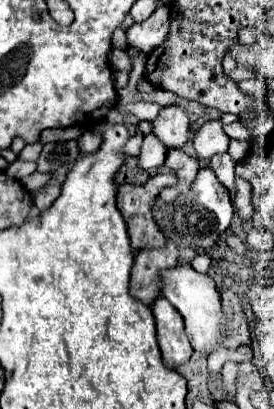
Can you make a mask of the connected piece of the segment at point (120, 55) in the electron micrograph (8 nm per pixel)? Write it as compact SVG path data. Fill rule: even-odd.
M111 48L108 54L108 59L113 70L126 71L130 73L133 69L133 64L130 56L123 50L118 48Z

